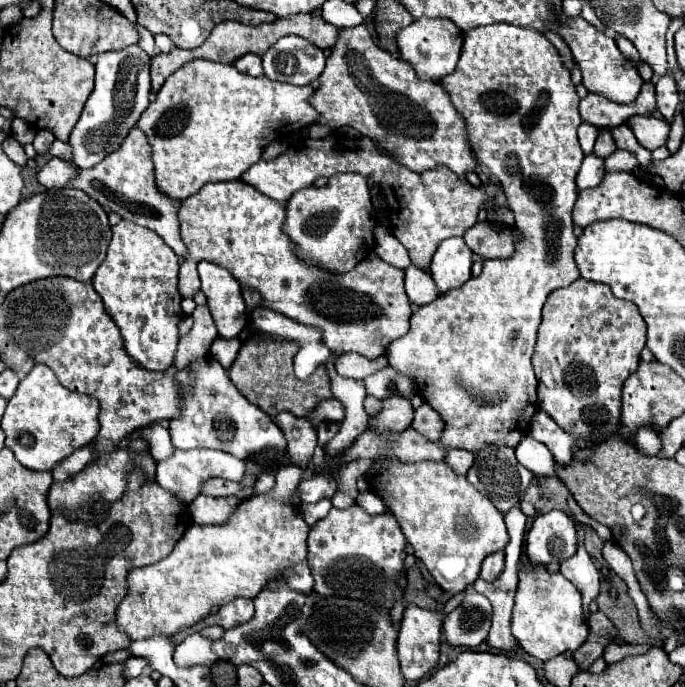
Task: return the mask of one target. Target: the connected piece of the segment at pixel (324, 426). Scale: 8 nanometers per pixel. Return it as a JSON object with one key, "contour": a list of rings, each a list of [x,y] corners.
{"contour":[[[320,422],[318,428],[316,428],[316,432],[318,432],[318,446],[324,448],[334,438],[334,434],[338,432],[338,428],[340,426],[336,422]]]}

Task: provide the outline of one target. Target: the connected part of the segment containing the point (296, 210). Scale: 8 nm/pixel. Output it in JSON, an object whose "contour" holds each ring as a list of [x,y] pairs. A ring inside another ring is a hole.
{"contour":[[[334,174],[326,186],[308,186],[296,192],[286,204],[284,230],[290,240],[298,244],[304,258],[308,258],[318,268],[334,274],[352,270],[362,258],[366,258],[374,250],[374,228],[376,214],[368,182],[362,174]]]}

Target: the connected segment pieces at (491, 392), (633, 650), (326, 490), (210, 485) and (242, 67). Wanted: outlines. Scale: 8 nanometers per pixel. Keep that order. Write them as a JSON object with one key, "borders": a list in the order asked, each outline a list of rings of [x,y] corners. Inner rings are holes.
{"borders":[[[[490,24],[468,30],[458,66],[450,76],[442,78],[442,86],[466,120],[480,164],[500,180],[522,238],[516,242],[512,258],[484,262],[480,276],[414,312],[408,334],[388,344],[386,358],[390,366],[414,380],[418,394],[442,416],[446,426],[440,442],[446,448],[478,452],[484,444],[516,446],[526,436],[528,424],[538,410],[538,380],[532,370],[532,354],[542,322],[542,306],[552,290],[570,286],[580,276],[574,260],[578,240],[572,232],[572,208],[578,196],[574,180],[584,158],[576,136],[582,120],[578,118],[578,94],[570,82],[570,72],[564,68],[554,44],[530,28]]],[[[610,642],[610,644],[604,648],[604,658],[606,658],[608,664],[612,664],[612,662],[622,660],[624,656],[630,656],[630,654],[646,654],[650,648],[652,648],[650,644],[640,644],[640,646],[622,644],[622,646],[618,646],[616,642]]],[[[314,476],[310,480],[300,482],[300,498],[304,502],[318,502],[322,498],[332,498],[336,488],[336,480],[332,476]]],[[[210,478],[206,480],[206,484],[202,484],[200,494],[206,496],[230,496],[230,494],[238,494],[240,490],[244,490],[246,486],[252,486],[256,482],[256,478],[242,478],[242,482],[230,482],[224,478]]],[[[246,54],[242,58],[238,58],[238,62],[234,62],[236,70],[240,70],[242,74],[248,76],[262,76],[262,60],[256,54]]]]}

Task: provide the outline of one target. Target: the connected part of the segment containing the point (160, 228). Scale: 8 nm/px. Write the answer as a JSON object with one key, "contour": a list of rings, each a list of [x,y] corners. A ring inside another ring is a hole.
{"contour":[[[138,126],[130,130],[128,138],[124,138],[122,146],[116,152],[108,154],[94,168],[80,170],[76,180],[72,180],[72,186],[90,194],[98,204],[108,206],[112,212],[118,212],[124,220],[130,220],[130,222],[136,222],[140,226],[154,230],[180,258],[188,256],[186,254],[188,248],[180,236],[180,222],[178,222],[180,200],[174,200],[158,190],[156,176],[154,176],[152,150],[146,140],[146,134]]]}

